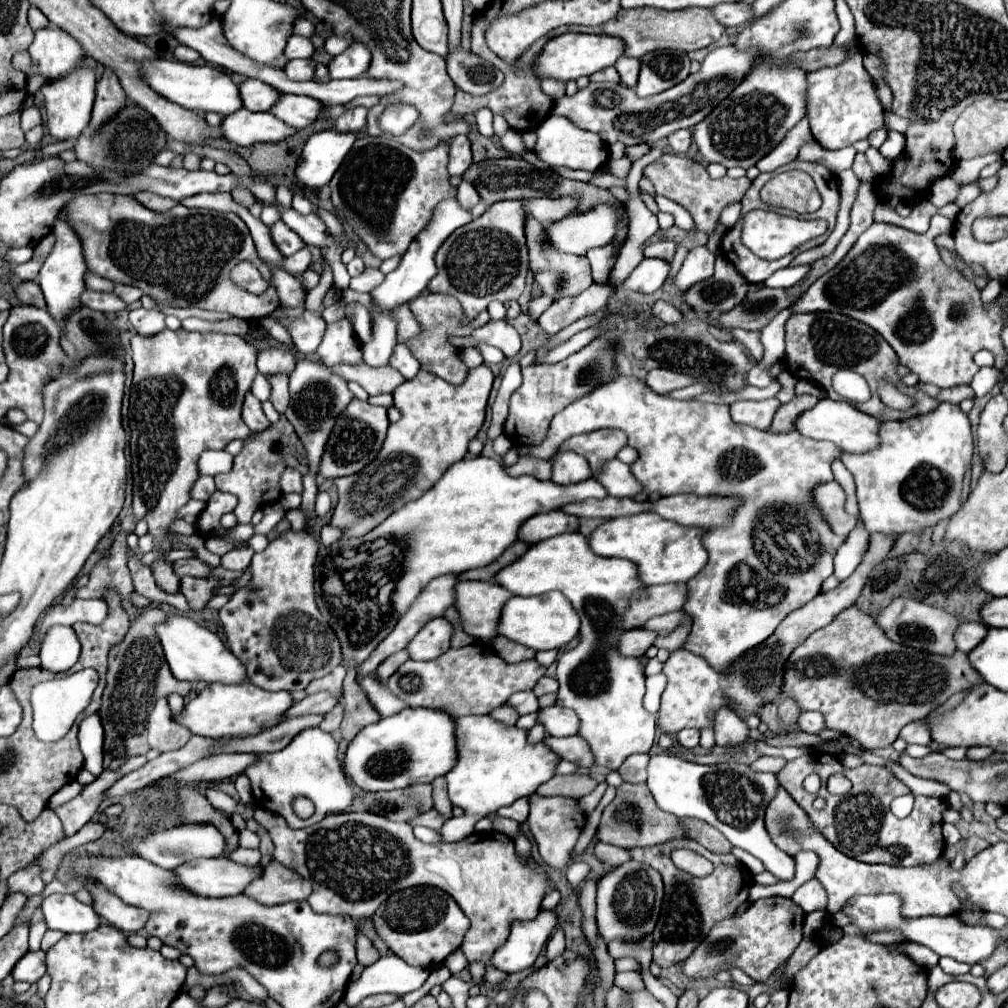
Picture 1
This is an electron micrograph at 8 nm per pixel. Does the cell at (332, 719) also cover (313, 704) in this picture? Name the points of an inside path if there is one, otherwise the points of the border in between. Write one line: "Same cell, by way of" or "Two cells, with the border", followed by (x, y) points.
Two cells, with the border (323, 716), (326, 713), (328, 713), (328, 711), (331, 711), (335, 704), (342, 702)

